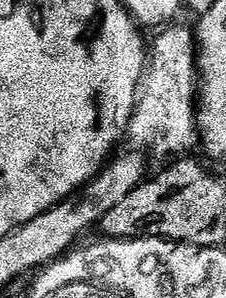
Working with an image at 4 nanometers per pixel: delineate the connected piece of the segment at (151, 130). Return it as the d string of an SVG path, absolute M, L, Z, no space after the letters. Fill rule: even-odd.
M167 27L162 30L163 33L155 41L155 46L152 44L149 49L149 56L147 59L147 64L145 66L145 72L143 75L143 80L137 90L137 100L135 102L135 111L131 115L131 123L129 126L129 141L131 137L132 146L143 147L139 145L152 145L155 148L155 153L159 157L163 157L168 153L171 159L179 159L187 153L191 148L198 146L200 144L199 140L199 123L197 120L197 46L195 43L195 34L190 28L188 29L171 29L175 27Z

